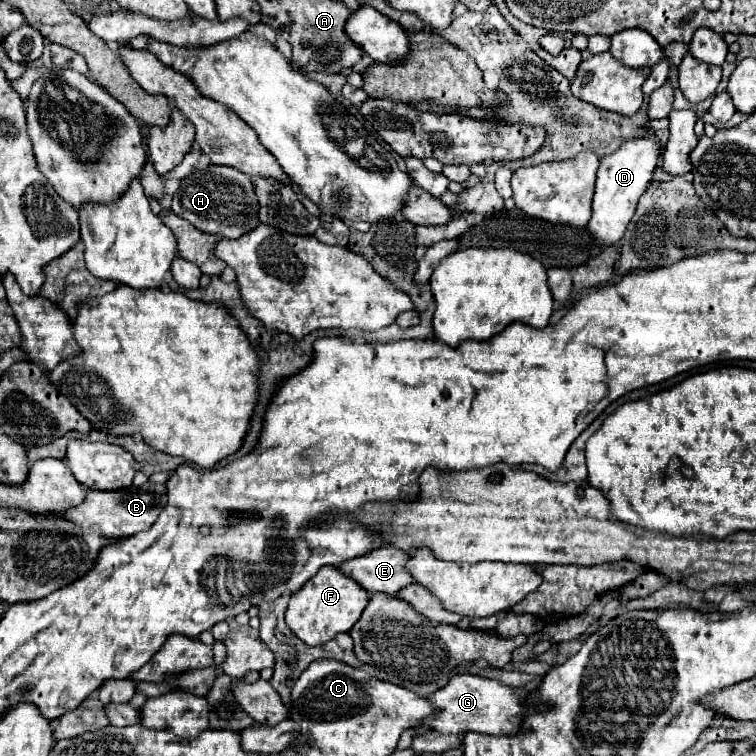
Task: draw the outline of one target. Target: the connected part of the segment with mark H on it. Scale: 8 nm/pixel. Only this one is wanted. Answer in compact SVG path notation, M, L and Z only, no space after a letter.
M209 165L203 171L187 175L173 195L171 209L199 231L221 235L225 239L237 239L259 223L257 197L253 193L251 177L225 165Z

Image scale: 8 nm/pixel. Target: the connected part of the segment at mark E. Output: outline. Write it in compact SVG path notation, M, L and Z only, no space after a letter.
M385 545L379 547L377 551L369 551L367 555L359 557L359 559L351 559L347 563L339 565L339 571L351 579L355 579L361 587L365 587L369 593L387 593L387 595L397 595L399 589L403 589L405 585L413 583L413 577L407 573L405 569L405 561L407 561L407 553L399 551L393 545Z

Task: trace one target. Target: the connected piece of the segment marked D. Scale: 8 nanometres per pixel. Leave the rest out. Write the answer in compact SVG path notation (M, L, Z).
M633 139L623 143L619 151L613 155L607 155L601 159L601 165L597 169L597 183L595 183L595 195L593 195L593 215L587 223L589 237L593 239L595 247L607 249L615 245L631 221L637 201L647 189L647 183L653 179L653 171L657 167L659 159L659 145L651 139Z

